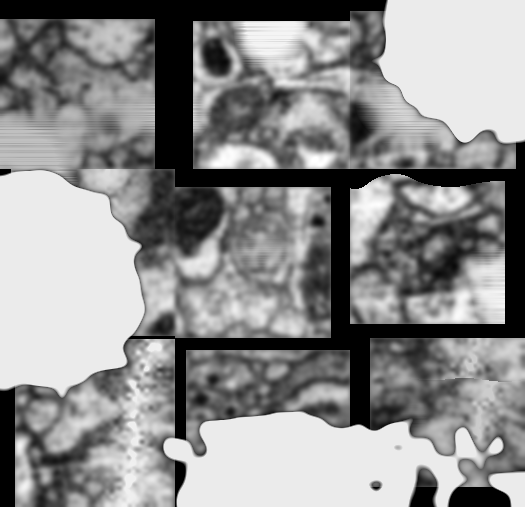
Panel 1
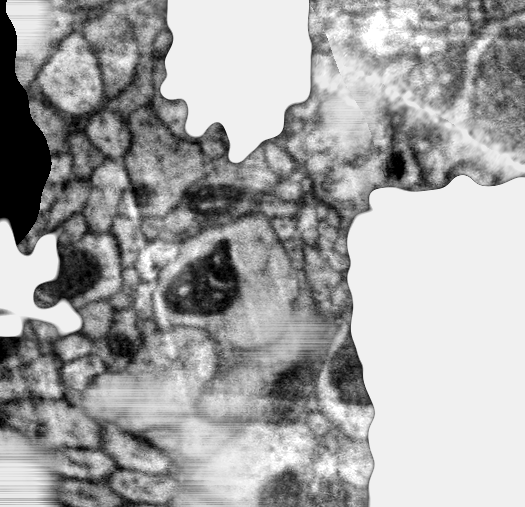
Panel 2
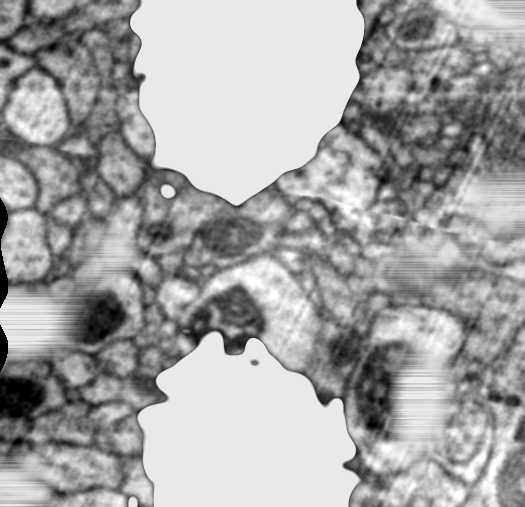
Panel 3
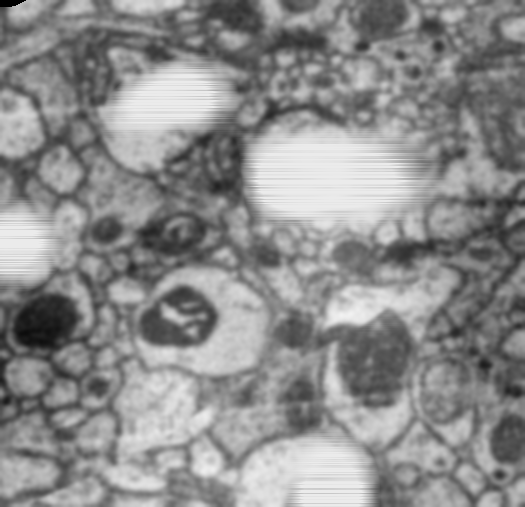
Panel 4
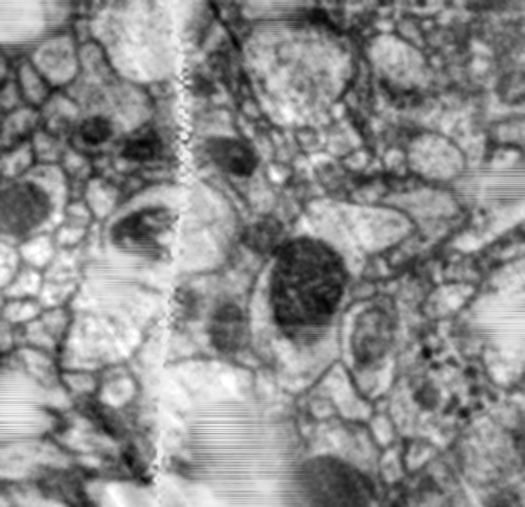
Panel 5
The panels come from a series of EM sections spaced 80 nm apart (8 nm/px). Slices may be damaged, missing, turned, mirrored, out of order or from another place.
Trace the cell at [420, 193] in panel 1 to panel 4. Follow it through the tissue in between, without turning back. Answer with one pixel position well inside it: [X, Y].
[128, 1]

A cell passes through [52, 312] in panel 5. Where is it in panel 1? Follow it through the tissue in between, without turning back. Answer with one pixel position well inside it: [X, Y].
[480, 153]

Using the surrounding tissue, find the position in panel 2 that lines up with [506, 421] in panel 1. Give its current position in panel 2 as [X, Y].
[314, 257]

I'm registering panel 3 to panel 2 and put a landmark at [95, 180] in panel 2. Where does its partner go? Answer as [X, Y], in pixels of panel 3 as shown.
[109, 226]

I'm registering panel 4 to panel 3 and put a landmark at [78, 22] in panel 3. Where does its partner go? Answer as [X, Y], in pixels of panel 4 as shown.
[46, 40]

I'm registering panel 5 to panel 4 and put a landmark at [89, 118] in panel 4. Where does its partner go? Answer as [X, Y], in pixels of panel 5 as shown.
[90, 21]

